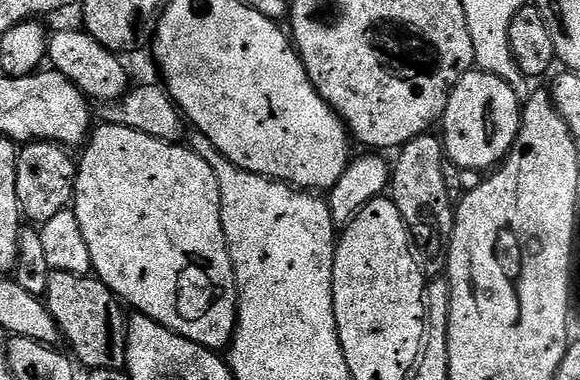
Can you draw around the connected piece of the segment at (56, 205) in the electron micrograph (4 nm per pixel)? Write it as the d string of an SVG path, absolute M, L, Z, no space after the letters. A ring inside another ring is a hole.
M33 140L20 147L17 156L17 198L19 211L32 225L42 226L53 214L68 211L75 194L77 160L62 144Z

